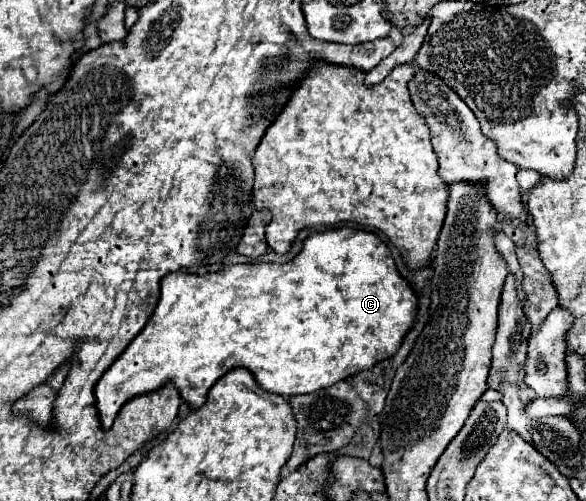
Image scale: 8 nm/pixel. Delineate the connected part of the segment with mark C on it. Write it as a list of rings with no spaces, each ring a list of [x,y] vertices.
[[[339,228],[339,230],[327,230],[327,232],[311,234],[303,244],[301,254],[289,264],[235,264],[235,266],[223,268],[221,272],[208,272],[206,274],[173,272],[173,274],[167,274],[161,280],[159,308],[155,308],[147,326],[135,336],[135,340],[125,348],[125,352],[107,368],[107,372],[95,384],[95,406],[99,412],[101,428],[103,430],[111,428],[117,412],[123,408],[125,402],[129,402],[135,396],[141,396],[143,392],[155,392],[169,382],[179,390],[183,402],[189,404],[191,410],[197,410],[205,404],[207,392],[211,390],[211,386],[233,368],[247,368],[263,390],[273,392],[273,394],[281,394],[281,396],[311,394],[311,392],[317,392],[321,388],[333,386],[335,382],[345,380],[357,372],[369,370],[377,362],[393,356],[397,352],[397,348],[401,346],[403,336],[411,330],[411,326],[415,322],[415,306],[417,306],[417,298],[415,298],[411,286],[399,276],[389,248],[373,232],[353,230],[353,228]]]

